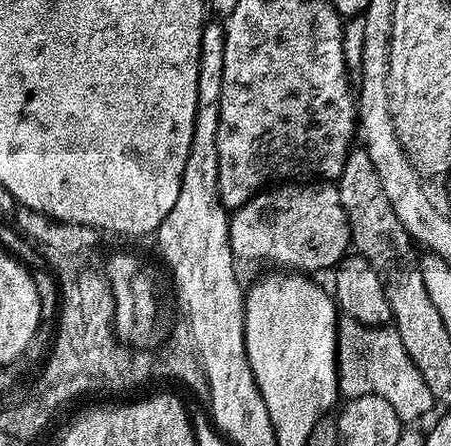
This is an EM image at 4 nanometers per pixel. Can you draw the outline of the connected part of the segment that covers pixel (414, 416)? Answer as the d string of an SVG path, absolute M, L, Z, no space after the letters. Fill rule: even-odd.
M342 316L337 322L337 387L345 399L379 395L395 407L402 423L417 423L424 413L435 409L435 402L413 361L404 351L393 353L393 345L395 349L392 328L361 325L355 319Z

